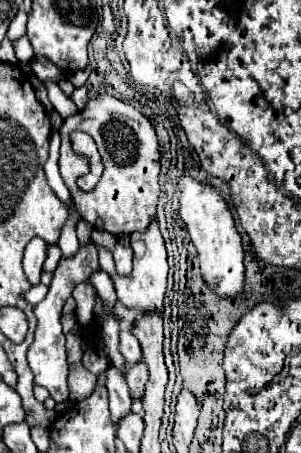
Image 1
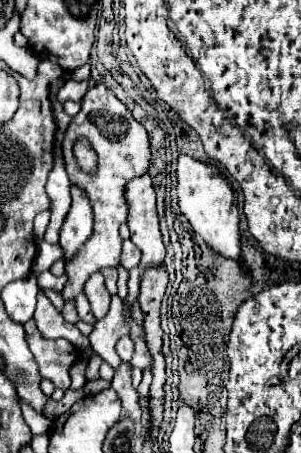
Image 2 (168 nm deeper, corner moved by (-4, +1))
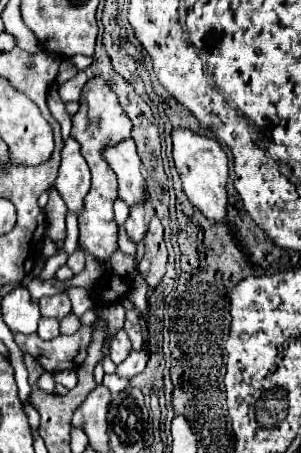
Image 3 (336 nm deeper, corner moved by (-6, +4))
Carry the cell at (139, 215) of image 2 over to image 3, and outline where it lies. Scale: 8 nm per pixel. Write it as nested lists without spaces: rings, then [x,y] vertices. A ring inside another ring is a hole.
[[[132,138],[118,142],[116,146],[104,148],[104,158],[118,178],[118,196],[128,204],[142,202],[146,196],[146,180],[142,176],[140,158],[136,154],[136,144]]]

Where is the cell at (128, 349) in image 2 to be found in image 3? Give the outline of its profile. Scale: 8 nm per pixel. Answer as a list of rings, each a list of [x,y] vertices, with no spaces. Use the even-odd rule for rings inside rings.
[[[118,330],[114,340],[110,342],[110,358],[114,364],[120,364],[122,360],[126,360],[126,356],[130,354],[130,340],[128,340],[128,334],[124,330]]]

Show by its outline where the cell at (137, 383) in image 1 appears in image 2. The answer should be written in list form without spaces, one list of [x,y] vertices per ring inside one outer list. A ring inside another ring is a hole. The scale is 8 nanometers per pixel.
[[[130,335],[134,345],[136,345],[136,351],[134,351],[134,359],[132,359],[132,365],[136,367],[142,367],[142,369],[148,369],[152,365],[152,355],[148,353],[148,347],[144,343],[144,339],[140,335]]]

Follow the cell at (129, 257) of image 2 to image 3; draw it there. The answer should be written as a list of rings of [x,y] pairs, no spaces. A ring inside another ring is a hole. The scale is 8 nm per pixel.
[[[136,204],[136,206],[130,206],[130,214],[128,214],[128,220],[126,220],[126,232],[128,236],[138,242],[144,238],[146,234],[146,228],[148,228],[148,216],[142,208],[142,204]]]

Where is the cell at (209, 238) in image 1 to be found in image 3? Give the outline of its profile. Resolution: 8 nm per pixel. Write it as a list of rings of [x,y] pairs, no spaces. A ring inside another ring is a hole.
[[[190,128],[172,130],[174,142],[174,164],[182,180],[182,188],[188,200],[210,220],[220,222],[226,218],[226,182],[228,182],[228,158],[216,138],[200,136]]]

